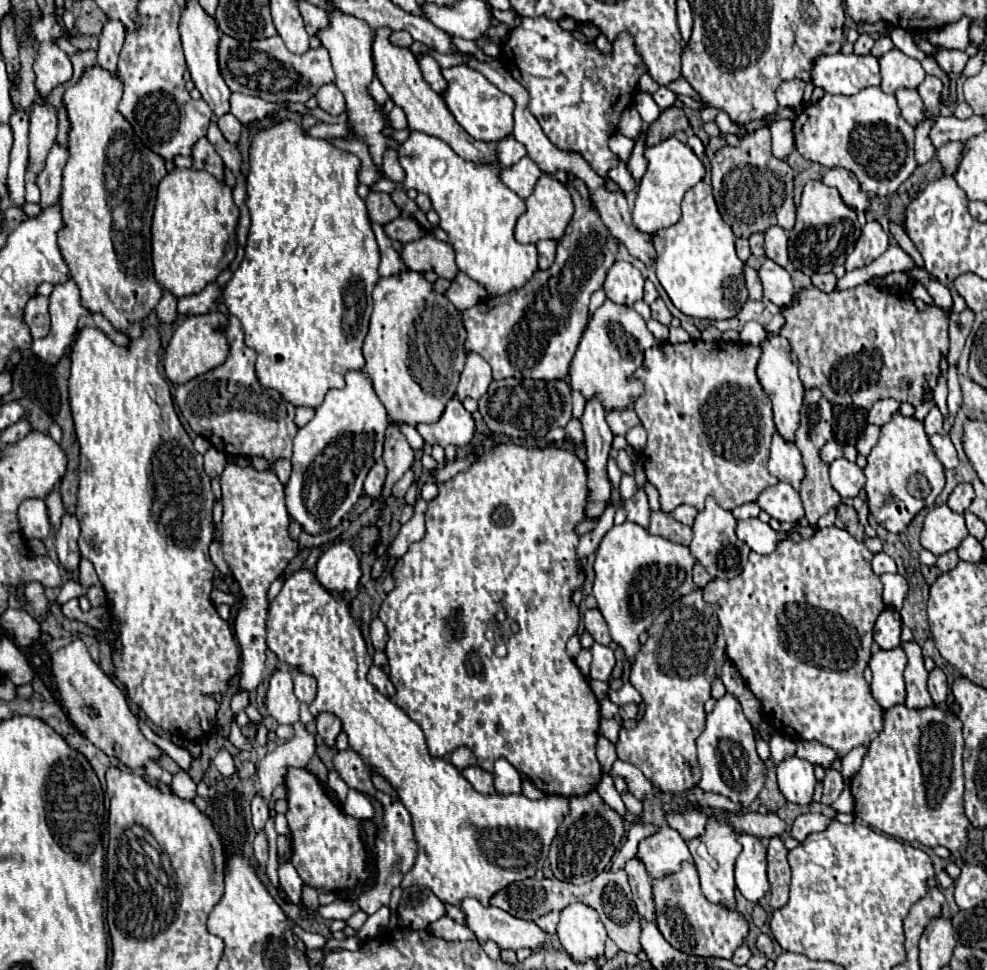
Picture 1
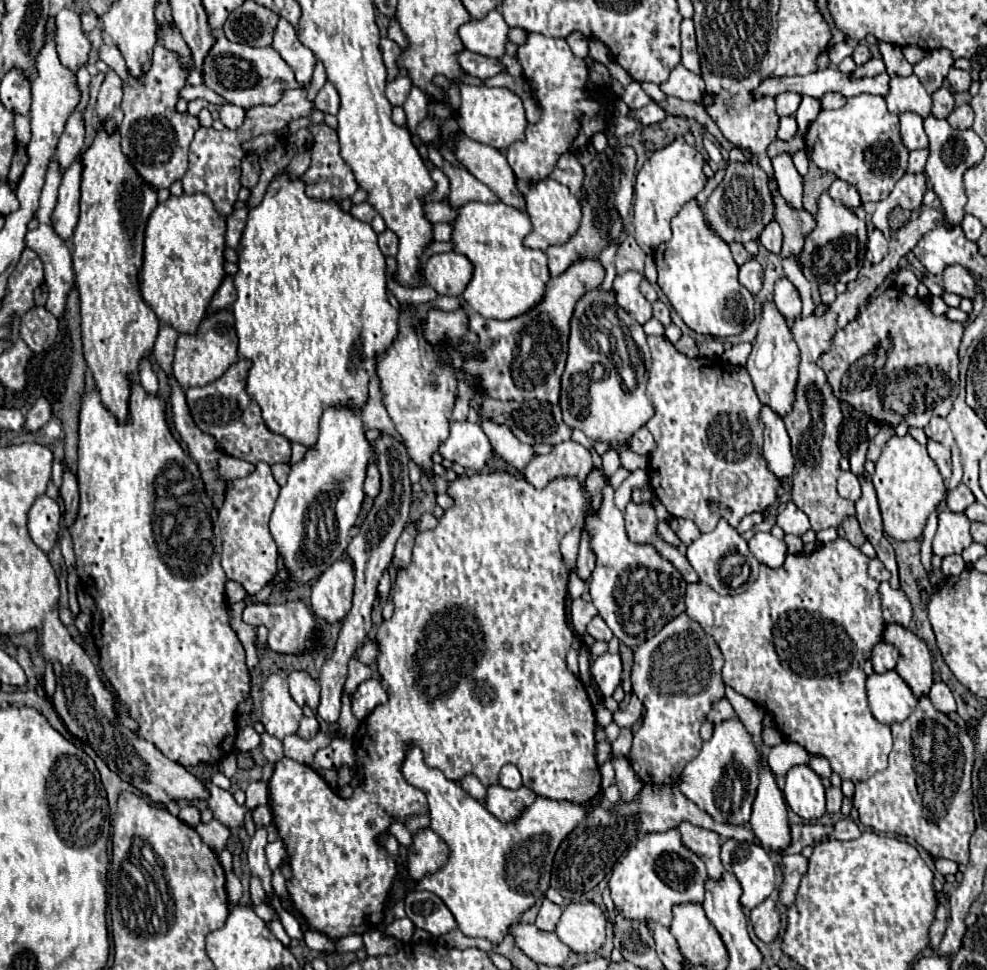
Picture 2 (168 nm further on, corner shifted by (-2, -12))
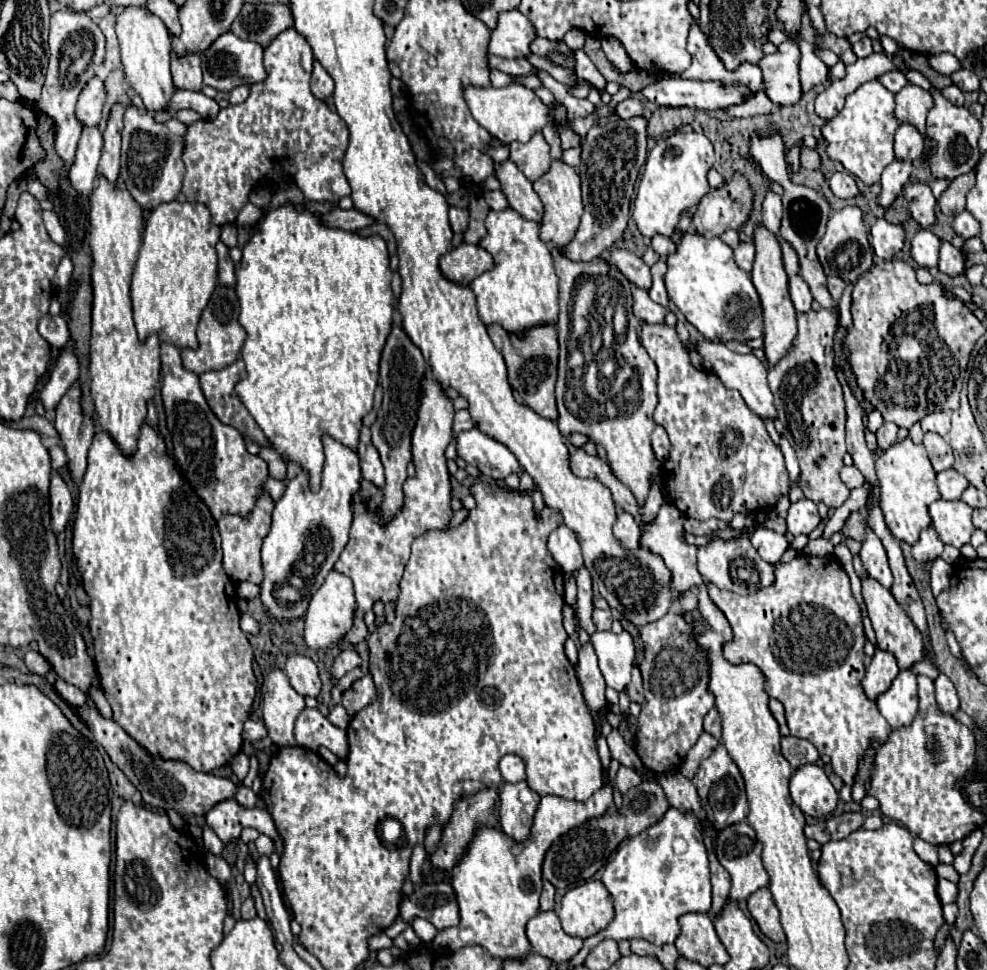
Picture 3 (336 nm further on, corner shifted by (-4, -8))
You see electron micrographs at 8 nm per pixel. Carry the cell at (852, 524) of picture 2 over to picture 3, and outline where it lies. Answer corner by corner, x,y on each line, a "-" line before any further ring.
851,513
845,527
843,527
843,535
851,537
855,541
865,541
865,531
867,531
865,517
861,513

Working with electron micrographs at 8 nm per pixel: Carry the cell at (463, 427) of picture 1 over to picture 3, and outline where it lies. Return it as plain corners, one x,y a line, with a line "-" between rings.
477,427
469,431
461,431
455,437
455,445
457,445
457,455
465,463
475,465
485,477
505,479
513,471
521,475
521,467
515,455
497,439
489,437

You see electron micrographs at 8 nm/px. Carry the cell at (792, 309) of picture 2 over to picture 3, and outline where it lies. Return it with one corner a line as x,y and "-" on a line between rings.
795,275
795,277
789,277
789,295
791,295
791,301
793,301
793,307
797,313
801,311
809,311
811,309
811,293
809,293
809,287
807,283

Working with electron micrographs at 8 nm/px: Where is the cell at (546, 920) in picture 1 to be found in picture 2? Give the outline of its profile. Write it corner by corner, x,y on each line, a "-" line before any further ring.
543,899
543,905
539,909
535,925
539,929
543,929
543,931
555,931
555,925
557,925
559,917
561,917
561,907
555,905
555,903
551,903
549,899

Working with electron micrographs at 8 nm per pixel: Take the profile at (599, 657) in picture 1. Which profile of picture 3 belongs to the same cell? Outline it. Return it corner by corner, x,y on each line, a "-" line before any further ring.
597,631
591,635
595,653
599,657
599,669
605,677
605,683
615,691
623,691
629,683
635,647
627,631
615,635
611,631

